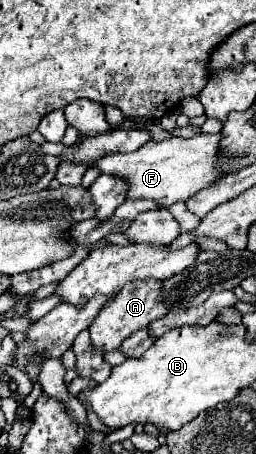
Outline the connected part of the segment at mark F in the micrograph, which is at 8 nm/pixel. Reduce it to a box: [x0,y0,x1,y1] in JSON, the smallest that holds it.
[87,132,223,208]

